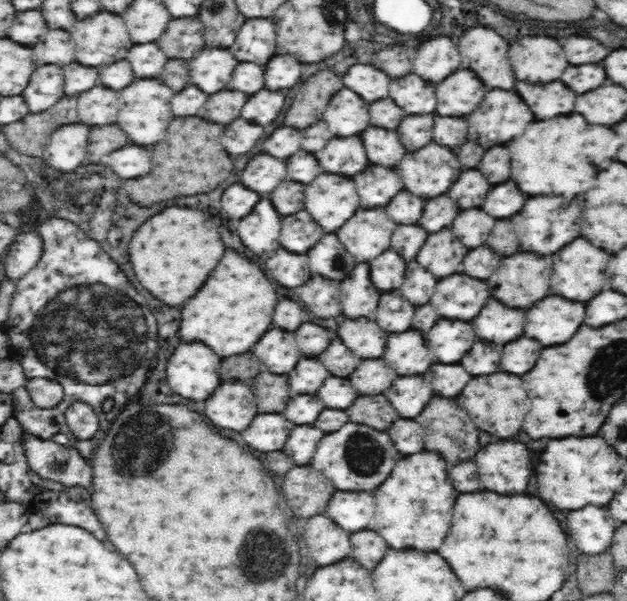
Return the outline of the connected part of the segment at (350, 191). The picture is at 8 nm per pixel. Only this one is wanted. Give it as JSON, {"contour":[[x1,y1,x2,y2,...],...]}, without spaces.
{"contour":[[320,174,304,190,306,212,324,228,336,232,360,208,354,180,346,176]]}

